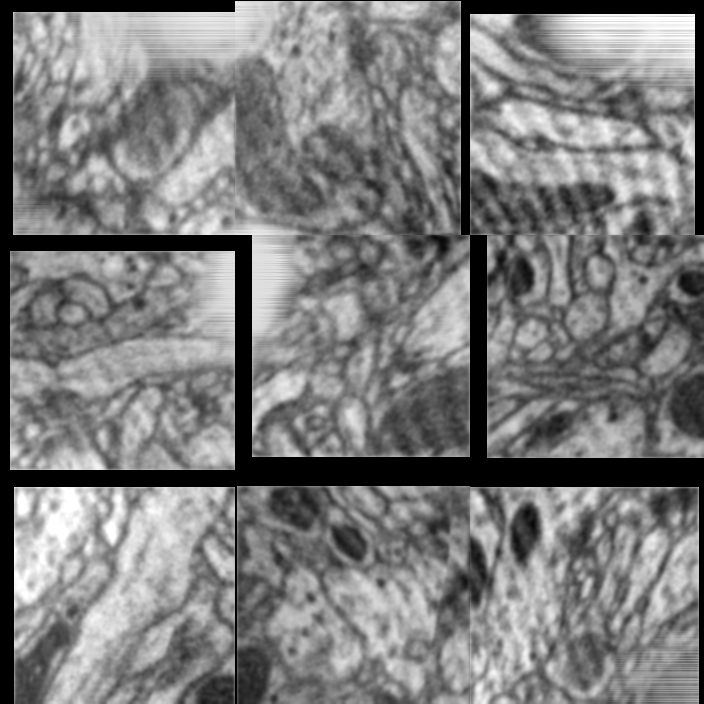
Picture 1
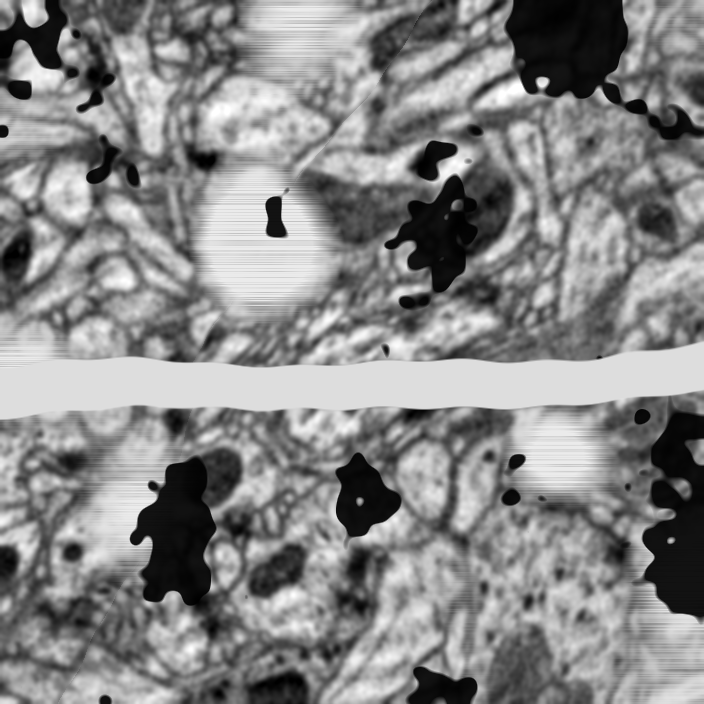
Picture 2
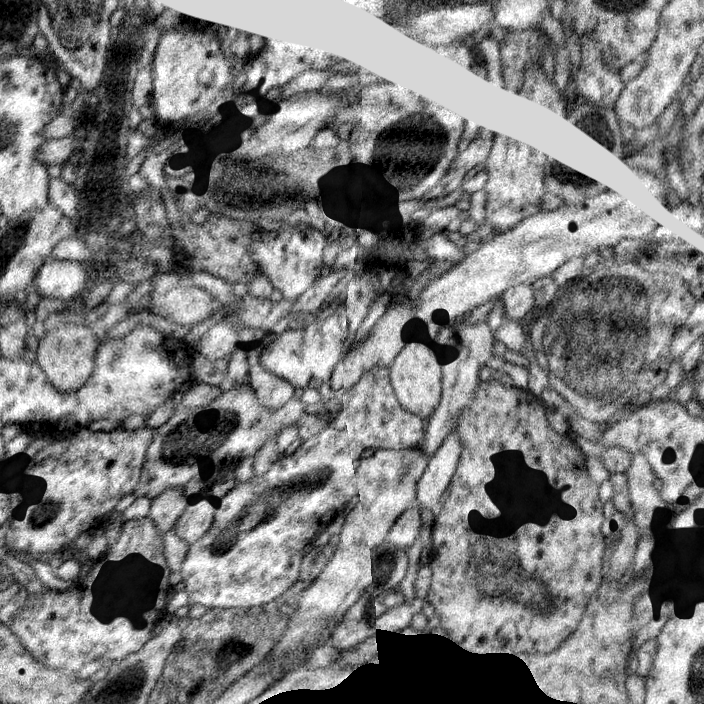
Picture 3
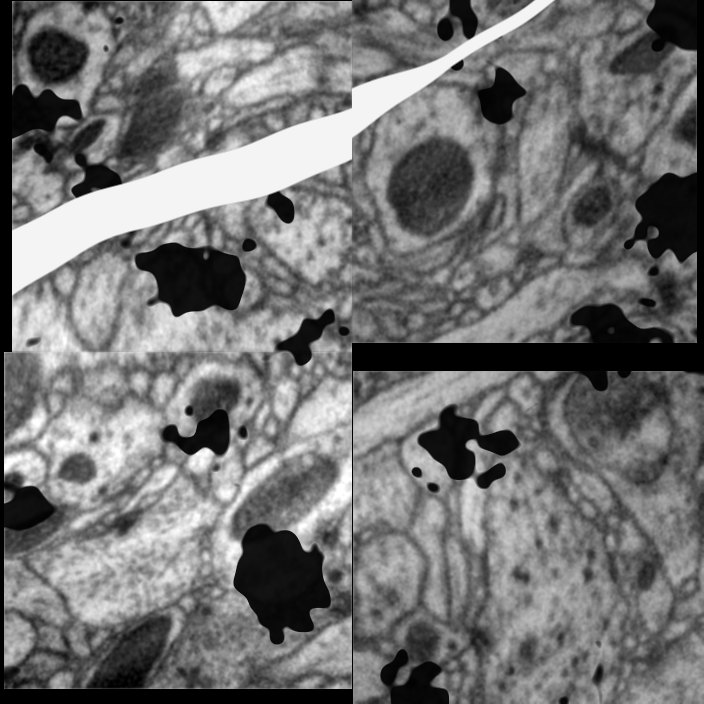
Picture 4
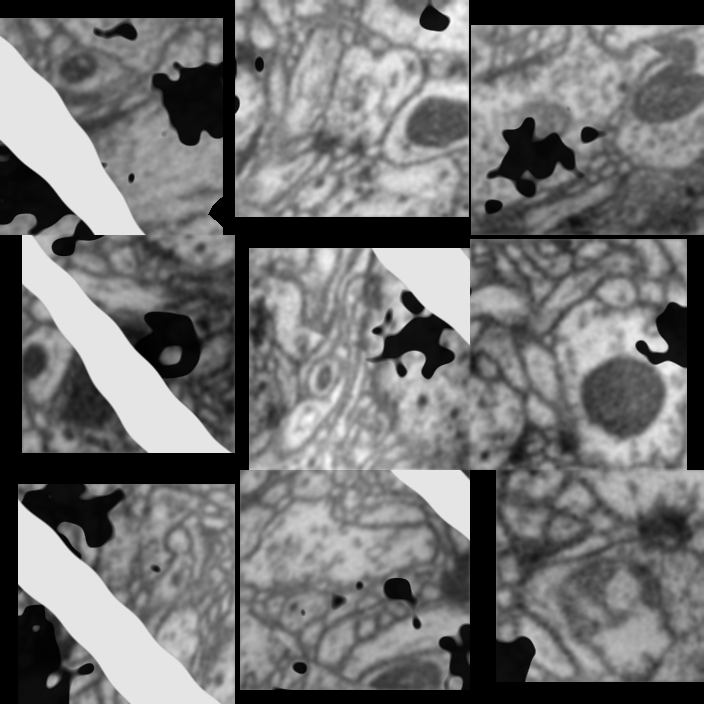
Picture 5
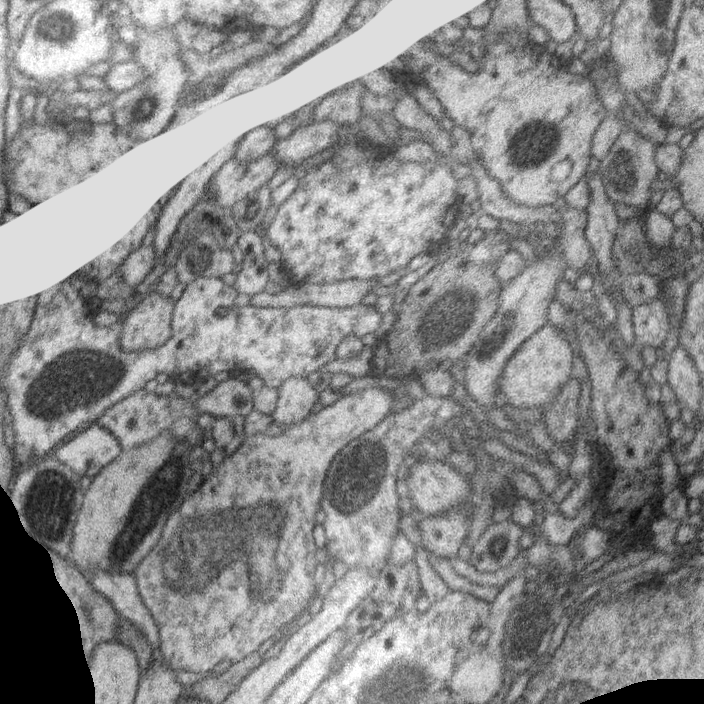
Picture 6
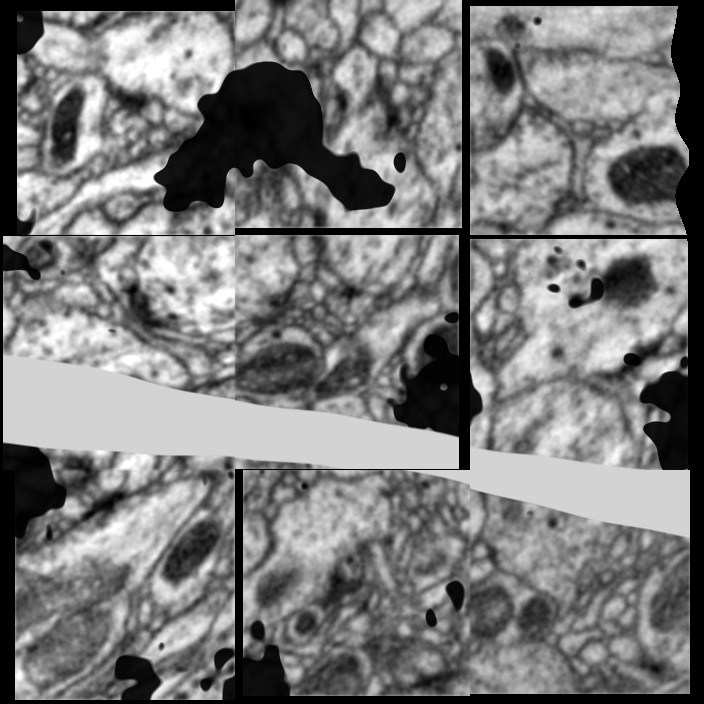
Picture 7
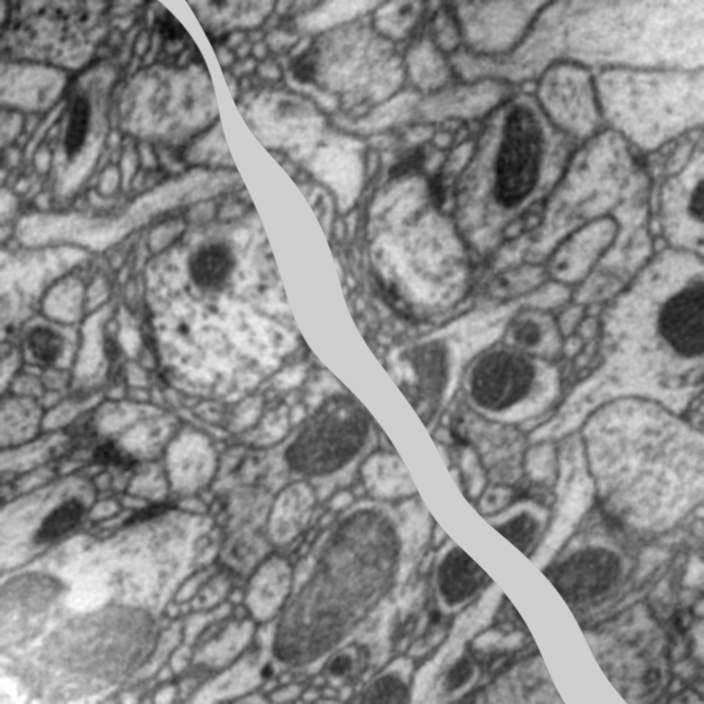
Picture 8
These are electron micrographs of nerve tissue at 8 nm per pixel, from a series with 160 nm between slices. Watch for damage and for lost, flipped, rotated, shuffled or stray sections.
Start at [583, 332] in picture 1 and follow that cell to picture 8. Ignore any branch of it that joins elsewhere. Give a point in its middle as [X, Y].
[15, 422]

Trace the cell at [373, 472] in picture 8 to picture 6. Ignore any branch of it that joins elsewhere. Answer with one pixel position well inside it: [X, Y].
[543, 366]

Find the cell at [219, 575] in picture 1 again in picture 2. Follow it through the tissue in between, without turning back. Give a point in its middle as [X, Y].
[454, 650]

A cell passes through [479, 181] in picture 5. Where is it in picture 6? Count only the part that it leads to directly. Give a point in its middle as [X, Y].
[241, 557]

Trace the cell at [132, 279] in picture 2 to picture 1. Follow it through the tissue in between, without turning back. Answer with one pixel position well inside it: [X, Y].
[598, 272]

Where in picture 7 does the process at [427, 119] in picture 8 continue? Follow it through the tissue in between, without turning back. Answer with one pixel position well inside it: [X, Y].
[427, 44]

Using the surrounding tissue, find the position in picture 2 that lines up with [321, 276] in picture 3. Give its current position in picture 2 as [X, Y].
[365, 303]

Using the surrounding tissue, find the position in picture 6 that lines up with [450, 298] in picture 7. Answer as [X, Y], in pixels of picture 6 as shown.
[619, 200]

